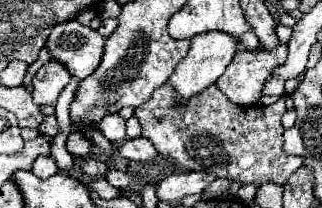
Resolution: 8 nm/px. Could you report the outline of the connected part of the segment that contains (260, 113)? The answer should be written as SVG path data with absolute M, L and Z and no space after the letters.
M163 84L155 88L143 106L135 108L135 116L143 124L143 136L153 142L157 152L183 170L203 170L215 178L239 182L241 186L263 186L265 182L285 186L291 174L303 164L297 156L283 152L281 118L285 110L285 98L279 98L271 106L239 106L227 100L217 86L211 86L207 92L187 100L183 116L171 120L171 88Z

